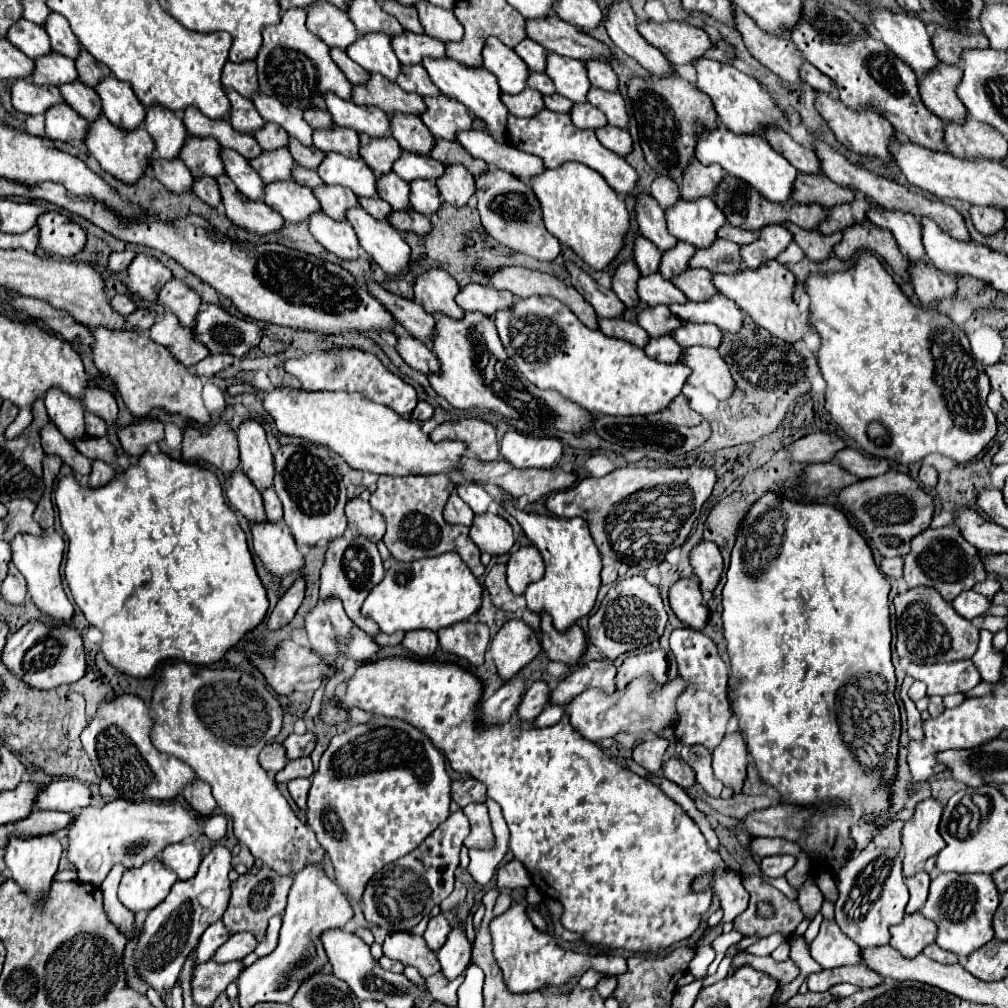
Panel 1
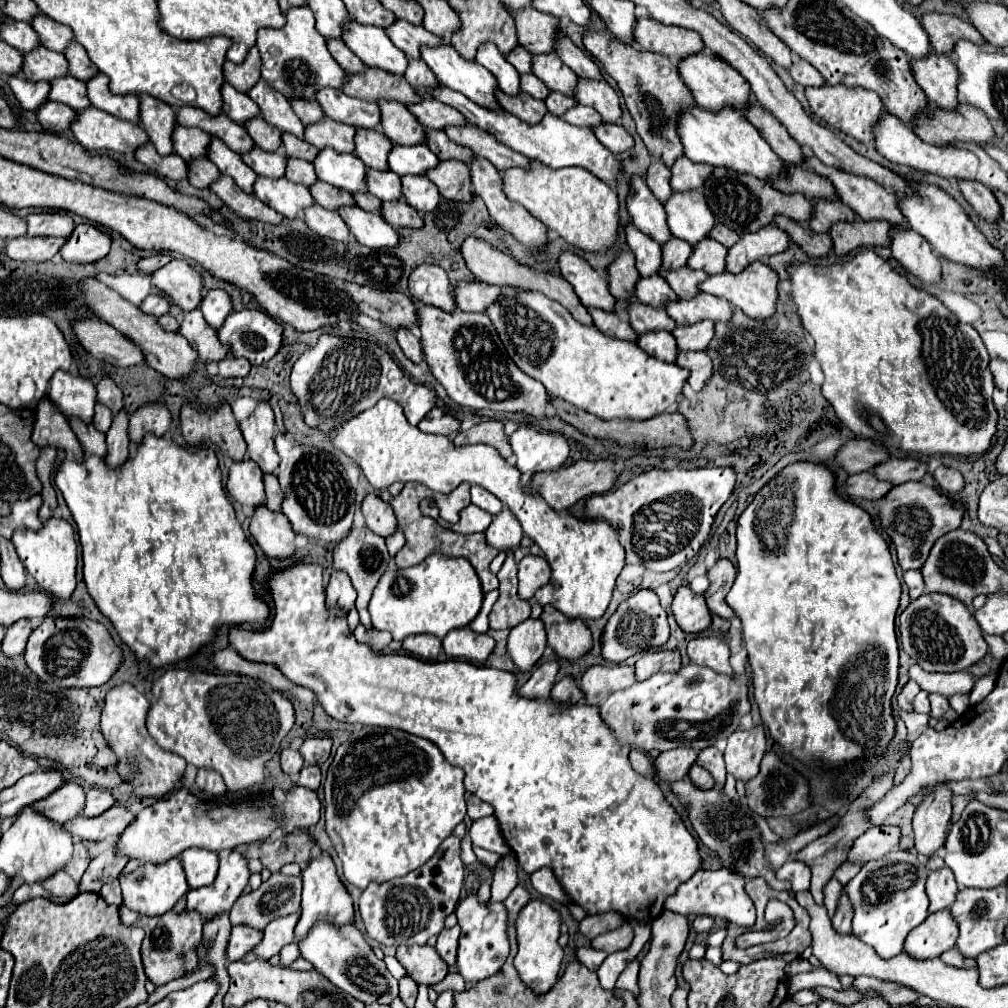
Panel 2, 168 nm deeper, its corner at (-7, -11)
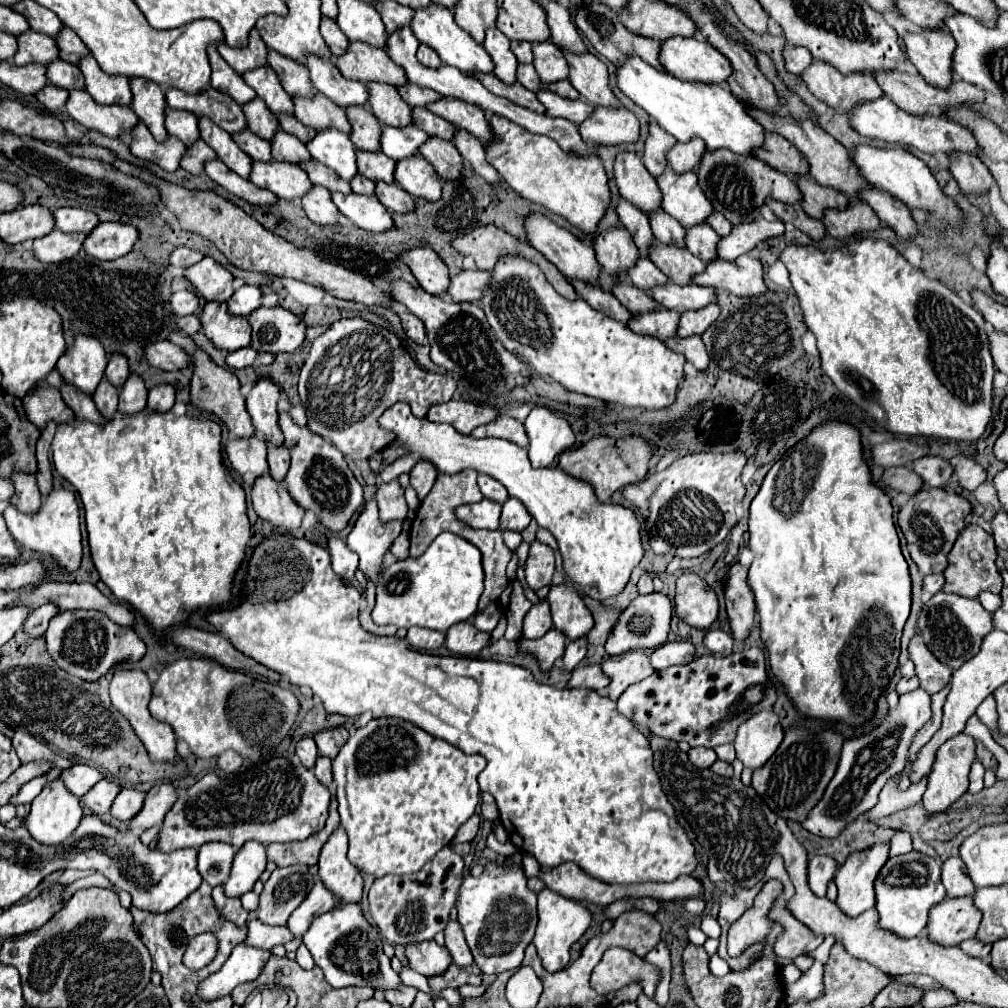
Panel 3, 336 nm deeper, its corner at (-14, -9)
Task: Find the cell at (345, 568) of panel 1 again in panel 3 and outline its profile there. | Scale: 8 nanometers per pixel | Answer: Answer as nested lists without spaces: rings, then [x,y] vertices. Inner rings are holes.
[[[372,498],[364,504],[352,532],[346,538],[346,544],[350,550],[354,550],[360,556],[360,570],[378,582],[380,576],[380,564],[384,552],[388,552],[392,540],[402,530],[402,520],[394,522],[380,522],[378,518],[378,504]]]

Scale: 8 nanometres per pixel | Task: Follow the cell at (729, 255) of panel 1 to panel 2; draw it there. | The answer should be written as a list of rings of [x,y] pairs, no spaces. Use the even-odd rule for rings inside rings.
[[[705,238],[693,250],[693,256],[689,258],[687,266],[693,270],[705,270],[707,274],[721,274],[725,272],[725,258],[727,248],[717,244],[713,238]]]

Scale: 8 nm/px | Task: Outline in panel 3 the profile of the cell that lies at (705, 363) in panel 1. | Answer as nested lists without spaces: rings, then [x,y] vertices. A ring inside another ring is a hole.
[[[672,336],[672,338],[664,340],[664,344],[670,350],[676,350],[676,352],[684,354],[686,360],[690,360],[698,370],[706,370],[708,368],[708,352],[704,350],[704,344],[702,344],[700,336],[690,336],[690,338]]]

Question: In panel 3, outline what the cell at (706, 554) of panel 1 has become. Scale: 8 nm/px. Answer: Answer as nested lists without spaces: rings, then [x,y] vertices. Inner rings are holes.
[[[732,564],[726,580],[726,612],[732,628],[732,638],[744,642],[754,626],[754,592],[748,586],[748,568]]]

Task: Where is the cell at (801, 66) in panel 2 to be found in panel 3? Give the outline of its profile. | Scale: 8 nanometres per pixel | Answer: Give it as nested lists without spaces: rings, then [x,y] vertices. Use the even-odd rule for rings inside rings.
[[[794,46],[794,48],[786,48],[784,50],[784,66],[788,72],[792,74],[800,74],[806,66],[812,64],[812,54],[806,48]]]

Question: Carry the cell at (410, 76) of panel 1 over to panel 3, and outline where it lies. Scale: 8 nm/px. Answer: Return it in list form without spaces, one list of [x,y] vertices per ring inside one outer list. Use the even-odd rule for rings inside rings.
[[[420,44],[420,48],[418,48],[418,60],[420,60],[424,66],[428,66],[428,68],[438,68],[438,66],[442,66],[440,56],[438,56],[430,46],[424,46],[424,44]]]

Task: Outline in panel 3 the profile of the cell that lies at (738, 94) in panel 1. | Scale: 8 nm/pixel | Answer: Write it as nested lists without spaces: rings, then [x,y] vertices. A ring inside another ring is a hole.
[[[672,36],[660,46],[660,64],[676,78],[722,84],[730,72],[730,62],[706,40]]]

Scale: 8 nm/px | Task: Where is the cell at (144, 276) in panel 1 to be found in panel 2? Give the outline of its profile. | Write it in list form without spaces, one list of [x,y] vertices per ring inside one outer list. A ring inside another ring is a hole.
[[[171,260],[163,268],[151,274],[151,284],[169,298],[169,302],[177,304],[183,312],[195,310],[201,296],[201,276],[185,262],[185,260]]]

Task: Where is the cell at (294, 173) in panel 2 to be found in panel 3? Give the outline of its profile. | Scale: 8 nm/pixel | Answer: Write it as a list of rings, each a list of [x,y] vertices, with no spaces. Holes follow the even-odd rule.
[[[276,130],[276,136],[270,140],[270,144],[272,144],[272,160],[292,162],[292,164],[312,160],[312,156],[306,150],[306,144],[284,130]]]

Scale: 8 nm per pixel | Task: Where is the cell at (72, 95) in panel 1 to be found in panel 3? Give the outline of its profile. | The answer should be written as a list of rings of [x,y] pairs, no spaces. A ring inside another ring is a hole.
[[[60,58],[46,64],[46,78],[50,84],[64,90],[84,88],[84,76],[80,76],[80,70],[74,64],[68,64]]]

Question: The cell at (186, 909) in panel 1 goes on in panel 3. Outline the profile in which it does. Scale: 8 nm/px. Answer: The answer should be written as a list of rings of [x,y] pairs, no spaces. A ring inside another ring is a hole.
[[[248,842],[240,848],[240,852],[234,856],[232,874],[228,882],[224,884],[228,896],[242,896],[252,890],[252,886],[258,882],[260,874],[266,870],[268,858],[266,848],[260,842]]]

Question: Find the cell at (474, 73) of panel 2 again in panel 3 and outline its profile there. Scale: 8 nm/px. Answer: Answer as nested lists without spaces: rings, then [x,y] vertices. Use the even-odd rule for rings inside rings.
[[[430,2],[430,6],[420,8],[414,12],[410,28],[414,32],[414,36],[422,42],[428,44],[430,48],[434,48],[438,52],[438,56],[442,58],[444,64],[456,66],[462,74],[472,76],[474,72],[492,72],[492,58],[488,56],[488,52],[466,32],[462,30],[456,22],[454,22],[454,14],[450,8],[446,6],[438,6],[434,2]]]

